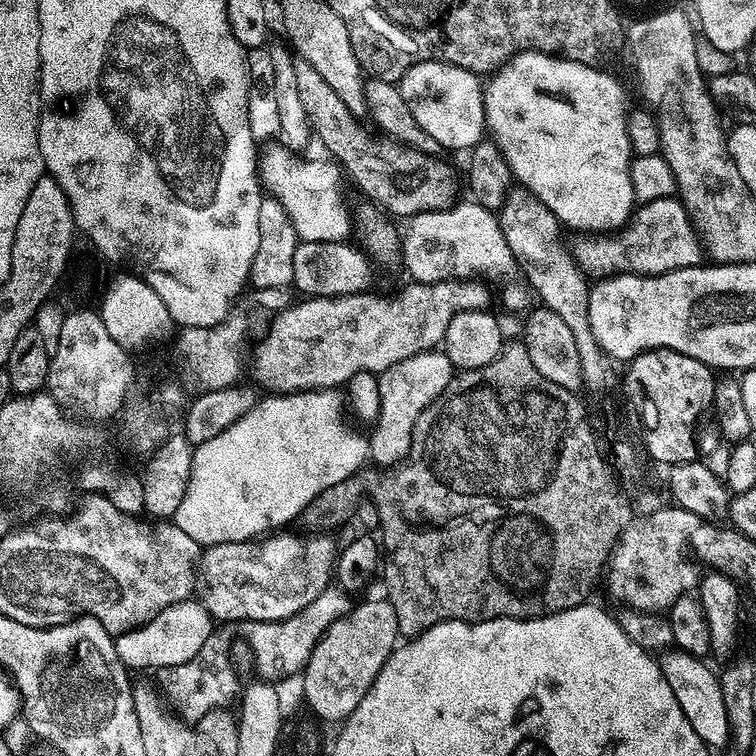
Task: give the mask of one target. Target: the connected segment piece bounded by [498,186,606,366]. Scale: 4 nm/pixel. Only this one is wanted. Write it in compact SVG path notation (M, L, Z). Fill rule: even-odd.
M516 186L507 191L498 210L498 219L519 271L526 274L529 284L537 290L543 307L554 310L574 335L582 366L606 362L589 322L589 281L586 282L587 277L577 263L575 253L564 244L564 232L557 216L533 192Z

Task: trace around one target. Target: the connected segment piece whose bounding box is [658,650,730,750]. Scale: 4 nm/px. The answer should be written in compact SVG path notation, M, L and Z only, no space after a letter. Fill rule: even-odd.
M671 650L666 656L660 656L658 663L666 682L670 682L670 690L674 690L674 698L678 698L678 706L682 706L682 714L686 714L686 722L694 726L694 734L702 738L702 742L713 750L719 750L730 740L730 729L726 718L726 706L722 702L722 686L719 675L704 665L705 661L689 652Z

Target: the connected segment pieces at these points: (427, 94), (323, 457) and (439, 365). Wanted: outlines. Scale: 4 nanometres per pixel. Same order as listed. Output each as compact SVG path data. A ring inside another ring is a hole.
M424 60L419 64L413 65L406 70L399 80L398 87L406 106L410 106L410 114L434 142L440 144L441 149L464 148L471 150L479 145L486 136L486 121L484 119L484 88L482 87L481 77L475 72L459 68L453 64L446 64L443 60Z
M289 392L287 394L268 394L268 397L261 399L255 407L253 407L246 415L242 418L238 418L238 422L234 422L236 428L233 426L229 426L226 430L222 430L222 434L218 434L215 438L210 438L210 442L202 442L201 444L195 445L194 448L194 462L190 466L190 486L186 486L186 495L183 496L181 504L178 506L178 510L176 511L174 522L178 526L178 530L182 530L185 534L190 534L190 538L194 538L194 542L198 542L201 546L209 546L220 543L242 543L244 541L253 539L254 534L268 534L273 530L283 529L285 526L288 526L291 520L295 521L297 517L299 517L302 509L313 500L318 494L322 494L322 490L326 490L326 486L334 486L334 482L342 482L343 480L350 479L351 476L357 475L365 467L366 461L360 456L360 446L356 446L356 444L360 444L358 439L356 440L342 440L342 438L338 438L338 436L342 436L342 432L338 430L338 428L334 428L332 426L332 422L330 422L330 426L328 426L328 414L316 414L316 420L306 420L308 416L306 416L306 412L300 412L296 406L302 406L302 404L298 404L302 400L302 392Z
M443 350L419 352L410 358L402 358L394 366L390 366L378 376L378 394L380 395L380 412L371 425L372 436L367 437L368 454L371 463L376 466L391 466L402 460L410 450L410 442L414 434L414 422L418 422L418 414L446 390L452 381L454 367Z

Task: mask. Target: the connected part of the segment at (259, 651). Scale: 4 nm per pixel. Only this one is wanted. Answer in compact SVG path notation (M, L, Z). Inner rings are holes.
M329 588L306 608L288 619L270 622L244 622L239 625L248 645L251 661L254 660L257 674L263 681L278 682L281 676L288 676L303 671L318 638L337 619L344 614L346 605L340 598L339 591Z

